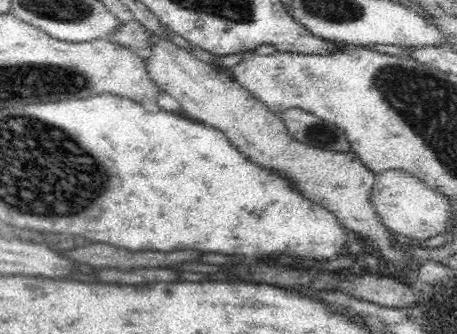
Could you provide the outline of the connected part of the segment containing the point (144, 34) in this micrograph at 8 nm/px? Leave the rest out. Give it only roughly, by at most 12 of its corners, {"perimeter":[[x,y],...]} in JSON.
{"perimeter":[[133,20],[114,27],[106,39],[144,59],[150,32]]}

